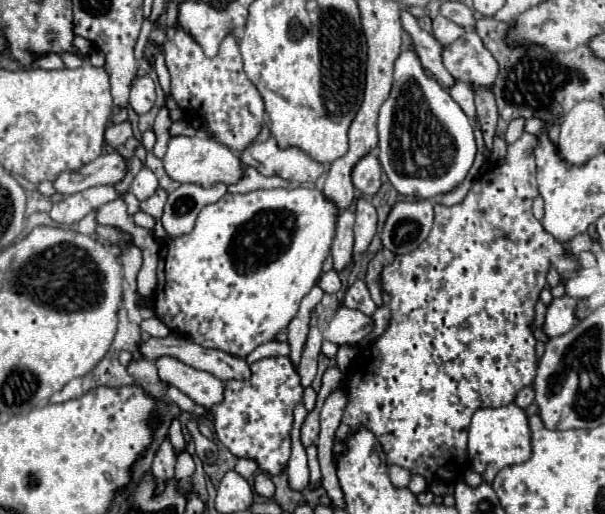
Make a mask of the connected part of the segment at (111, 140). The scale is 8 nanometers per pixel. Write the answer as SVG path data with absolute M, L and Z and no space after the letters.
M129 121L119 123L119 125L113 125L113 127L107 127L107 131L105 131L105 143L109 147L113 147L113 149L117 149L119 145L123 145L129 137L133 137Z

